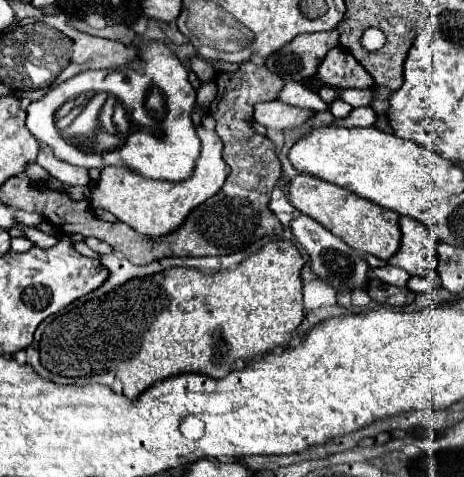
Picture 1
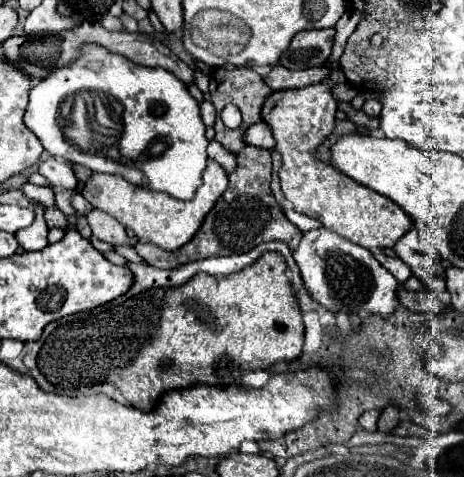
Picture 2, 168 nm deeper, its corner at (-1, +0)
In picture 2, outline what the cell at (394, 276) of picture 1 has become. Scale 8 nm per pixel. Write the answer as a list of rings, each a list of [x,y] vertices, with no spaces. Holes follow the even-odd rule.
[[[375,252],[375,258],[381,262],[381,266],[385,266],[401,284],[411,276],[411,270],[409,270],[409,266],[401,260],[401,258],[397,258],[397,256],[385,256],[383,252]]]

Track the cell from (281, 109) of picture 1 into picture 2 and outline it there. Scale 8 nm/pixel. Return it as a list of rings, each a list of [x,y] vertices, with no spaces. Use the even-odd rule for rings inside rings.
[[[337,66],[319,84],[297,90],[279,90],[265,100],[261,116],[273,130],[273,136],[277,140],[275,148],[283,158],[279,170],[281,190],[285,198],[291,200],[293,210],[309,218],[317,218],[335,234],[341,234],[343,238],[349,238],[367,250],[393,248],[395,242],[413,224],[409,214],[393,200],[387,200],[387,196],[365,188],[363,184],[339,172],[335,166],[329,166],[329,162],[321,162],[315,156],[317,146],[335,130],[337,100],[333,98],[333,88],[339,82],[345,82],[345,72]]]

